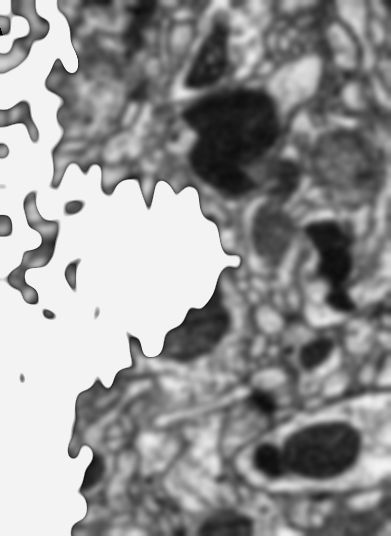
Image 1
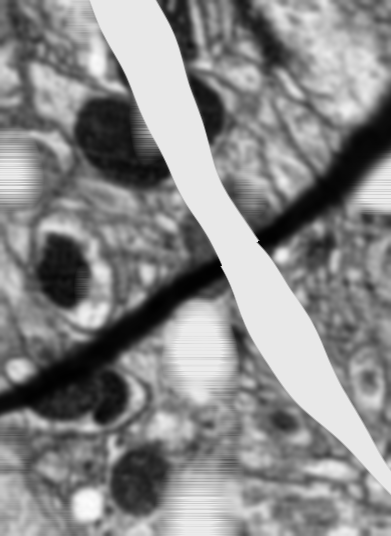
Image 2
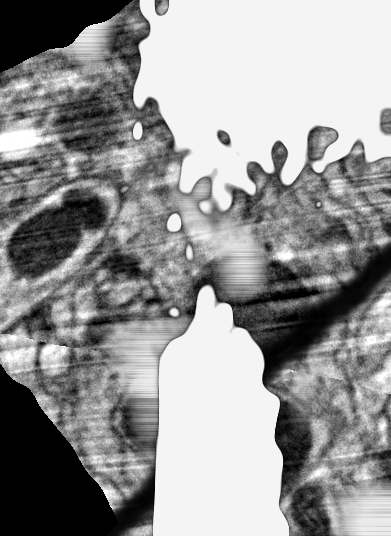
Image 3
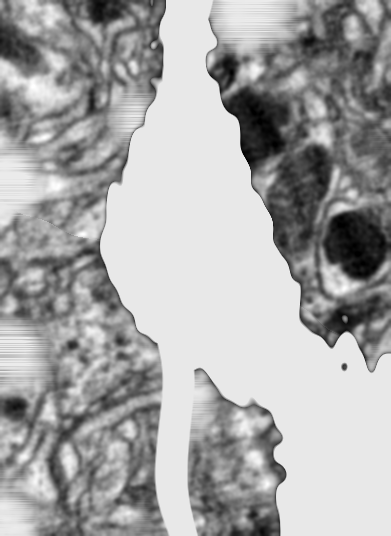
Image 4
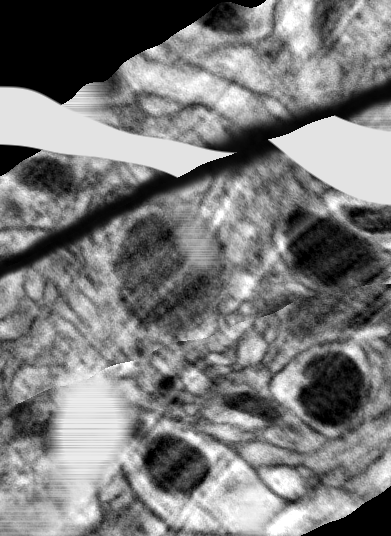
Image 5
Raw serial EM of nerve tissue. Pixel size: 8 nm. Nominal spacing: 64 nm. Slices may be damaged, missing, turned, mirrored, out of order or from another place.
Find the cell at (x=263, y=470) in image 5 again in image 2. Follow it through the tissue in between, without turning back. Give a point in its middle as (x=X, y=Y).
(x=19, y=371)

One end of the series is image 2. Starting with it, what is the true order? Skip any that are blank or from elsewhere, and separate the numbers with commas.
2, 3, 1, 5, 4

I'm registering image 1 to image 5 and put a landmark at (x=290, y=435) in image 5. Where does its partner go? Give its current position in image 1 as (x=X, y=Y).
(x=362, y=335)

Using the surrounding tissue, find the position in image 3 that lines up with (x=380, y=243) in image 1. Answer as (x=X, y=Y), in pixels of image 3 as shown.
(x=110, y=464)

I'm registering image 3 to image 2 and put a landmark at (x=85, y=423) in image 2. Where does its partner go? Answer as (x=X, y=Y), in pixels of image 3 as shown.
(x=52, y=201)

